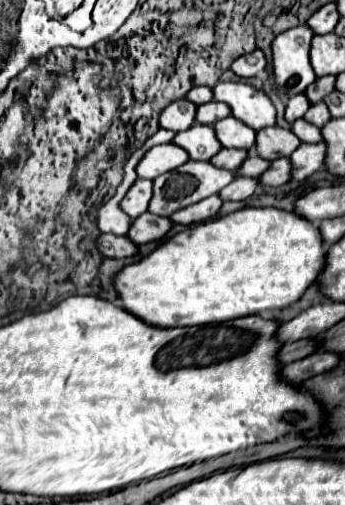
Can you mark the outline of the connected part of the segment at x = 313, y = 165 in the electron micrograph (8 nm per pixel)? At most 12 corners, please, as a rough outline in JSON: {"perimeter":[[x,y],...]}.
{"perimeter":[[302,144],[290,156],[292,180],[324,168],[326,144]]}

